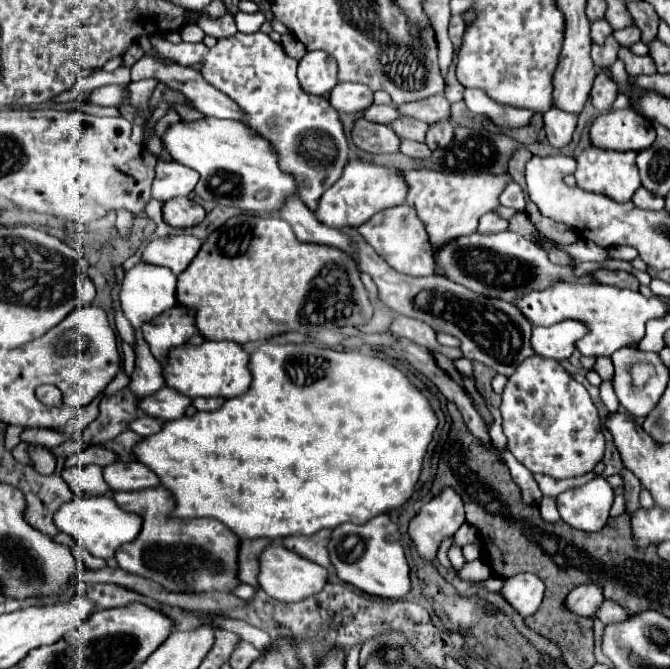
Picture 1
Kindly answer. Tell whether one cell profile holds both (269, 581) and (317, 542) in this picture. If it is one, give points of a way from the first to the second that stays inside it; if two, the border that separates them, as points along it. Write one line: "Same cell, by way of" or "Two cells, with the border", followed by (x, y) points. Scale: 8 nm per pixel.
Two cells, with the border (280, 541), (281, 545), (284, 545), (288, 550), (330, 569)

